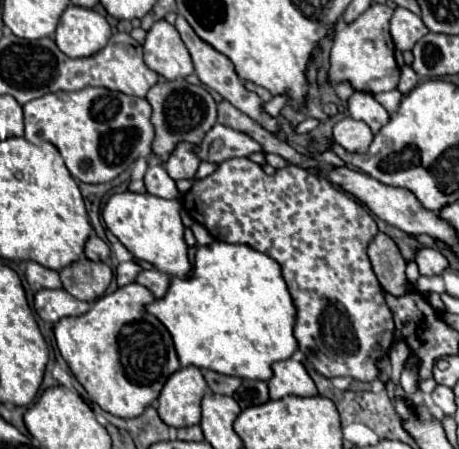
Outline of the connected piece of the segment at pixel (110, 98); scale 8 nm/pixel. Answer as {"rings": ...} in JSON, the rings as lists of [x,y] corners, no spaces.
{"rings":[[[82,88],[78,92],[54,92],[54,94],[46,94],[42,98],[36,98],[24,104],[24,124],[26,124],[24,138],[32,144],[42,144],[44,140],[52,142],[60,150],[66,162],[66,168],[76,180],[86,182],[86,184],[110,182],[140,156],[144,158],[154,156],[150,150],[150,144],[154,138],[150,112],[152,108],[148,106],[144,98],[134,98],[122,92],[112,92],[108,88]]]}

